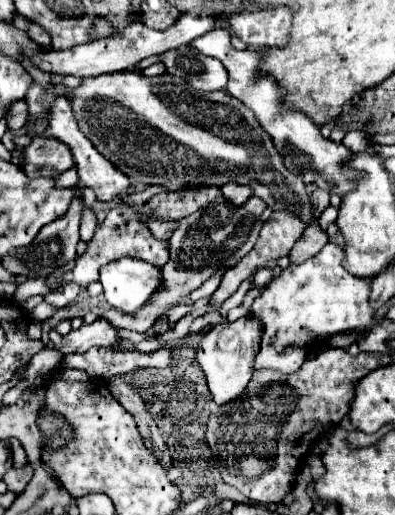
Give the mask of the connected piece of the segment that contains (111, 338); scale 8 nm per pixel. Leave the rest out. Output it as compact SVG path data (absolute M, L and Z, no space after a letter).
M96 319L92 325L82 325L78 331L70 331L66 337L60 337L54 329L48 335L54 341L54 349L66 353L84 353L90 347L114 347L120 337L118 331L104 319Z

